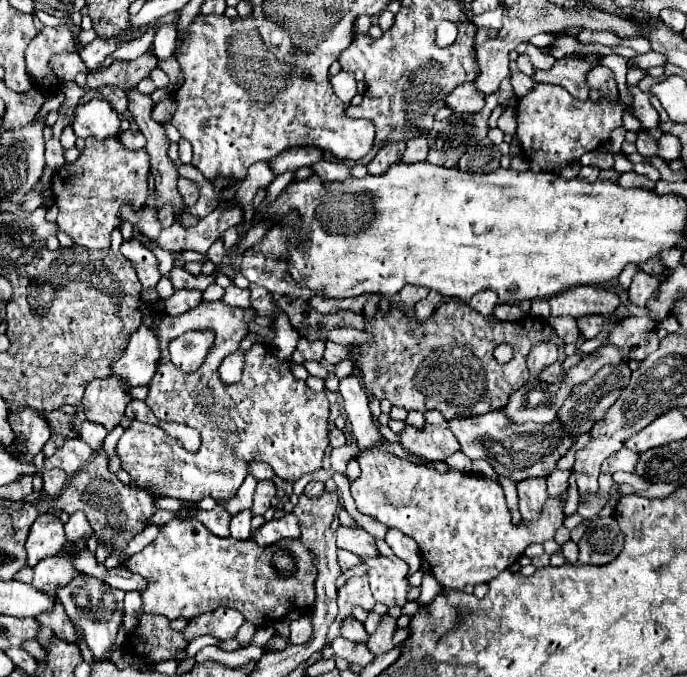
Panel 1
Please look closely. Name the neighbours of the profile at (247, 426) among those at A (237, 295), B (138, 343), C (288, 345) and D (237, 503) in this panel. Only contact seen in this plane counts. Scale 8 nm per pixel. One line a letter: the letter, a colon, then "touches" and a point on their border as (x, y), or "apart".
A: touches (234, 307)
B: touches (159, 348)
C: touches (275, 355)
D: touches (236, 491)

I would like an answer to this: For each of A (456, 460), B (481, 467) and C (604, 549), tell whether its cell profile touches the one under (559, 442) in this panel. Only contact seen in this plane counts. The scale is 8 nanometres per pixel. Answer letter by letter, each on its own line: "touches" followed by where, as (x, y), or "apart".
A: touches (465, 455)
B: touches (488, 463)
C: apart

